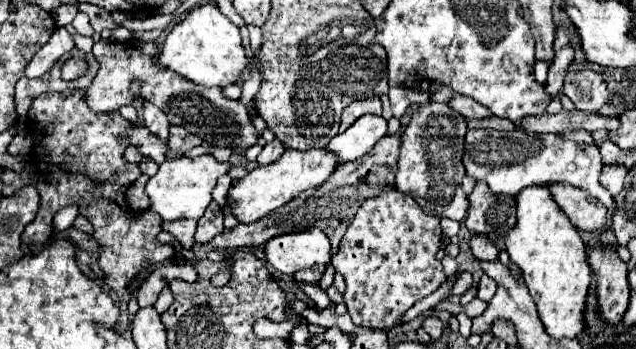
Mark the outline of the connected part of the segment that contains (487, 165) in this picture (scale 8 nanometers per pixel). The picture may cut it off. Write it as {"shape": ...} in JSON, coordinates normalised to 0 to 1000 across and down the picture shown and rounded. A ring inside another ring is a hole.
{"shape":[[[741,370],[731,387],[731,444],[728,473],[734,501],[747,519],[759,513],[769,524],[769,542],[781,553],[813,559],[819,542],[835,530],[860,530],[873,519],[892,519],[904,536],[926,547],[942,570],[958,610],[964,610],[967,582],[958,547],[945,536],[942,496],[948,479],[942,427],[936,415],[910,415],[904,404],[888,404],[876,387],[829,387],[822,375],[778,375],[778,370]]]}

